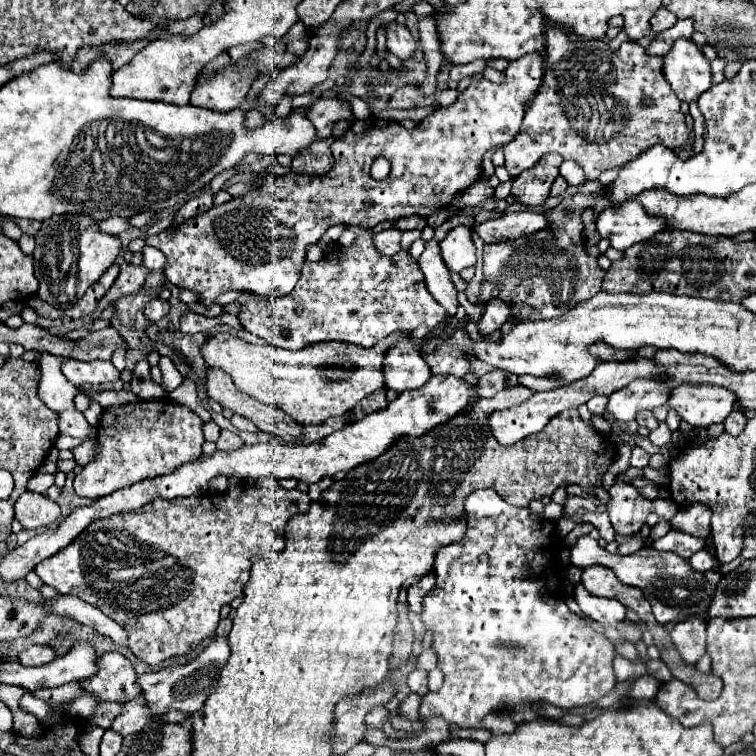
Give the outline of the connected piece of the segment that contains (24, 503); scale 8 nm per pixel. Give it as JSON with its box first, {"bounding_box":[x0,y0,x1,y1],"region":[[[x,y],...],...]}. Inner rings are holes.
{"bounding_box":[14,493,60,529],"region":[[[22,493],[16,501],[16,515],[14,515],[24,529],[40,529],[54,523],[60,517],[58,503],[50,501],[38,493]]]}

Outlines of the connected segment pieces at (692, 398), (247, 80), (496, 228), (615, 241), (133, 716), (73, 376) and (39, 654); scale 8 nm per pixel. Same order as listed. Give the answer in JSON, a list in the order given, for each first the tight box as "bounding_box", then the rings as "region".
[{"bounding_box":[666,387,734,429],"region":[[[678,387],[666,405],[692,427],[708,429],[728,417],[734,409],[734,395],[722,387]]]},{"bounding_box":[190,43,262,113],"region":[[[244,43],[244,45],[228,49],[218,59],[210,61],[210,67],[206,67],[206,71],[200,75],[200,81],[196,83],[196,87],[190,95],[190,103],[194,107],[204,107],[204,109],[220,111],[220,113],[236,109],[242,103],[242,99],[246,97],[246,93],[250,91],[250,85],[254,83],[256,75],[252,69],[238,69],[234,63],[236,63],[236,59],[240,59],[240,57],[244,57],[244,55],[260,49],[260,47],[262,47],[262,43]]]},{"bounding_box":[474,211,550,243],"region":[[[518,211],[518,213],[504,213],[498,219],[476,225],[474,231],[486,243],[500,243],[500,241],[514,241],[526,235],[534,235],[536,231],[542,231],[548,227],[550,223],[542,213]]]},{"bounding_box":[596,199,666,251],"region":[[[634,199],[618,203],[618,207],[606,207],[596,221],[598,233],[610,239],[610,245],[620,251],[626,251],[634,243],[652,239],[656,233],[664,231],[664,227],[666,219],[650,215]]]},{"bounding_box":[110,697,152,737],"region":[[[136,697],[128,705],[122,707],[122,711],[112,721],[110,729],[120,733],[122,737],[126,737],[126,735],[132,735],[132,733],[140,731],[148,721],[152,721],[152,715],[142,707],[142,699]]]},{"bounding_box":[62,359,120,385],"region":[[[66,359],[62,361],[62,373],[70,383],[78,385],[102,385],[106,381],[118,381],[120,371],[110,361],[78,361],[78,359]]]},{"bounding_box":[18,645,56,667],"region":[[[32,645],[18,655],[18,663],[26,667],[40,667],[40,665],[50,663],[54,657],[56,655],[50,645]]]}]

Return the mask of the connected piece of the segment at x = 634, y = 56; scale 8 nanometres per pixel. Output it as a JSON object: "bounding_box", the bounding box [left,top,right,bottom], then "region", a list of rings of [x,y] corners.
{"bounding_box":[504,25,689,179],"region":[[[554,25],[546,29],[546,41],[548,49],[542,87],[526,105],[526,115],[518,139],[504,147],[506,169],[512,177],[532,167],[542,155],[558,153],[564,159],[572,159],[582,165],[588,179],[598,179],[602,171],[626,165],[630,159],[634,159],[634,155],[640,155],[654,143],[666,145],[670,149],[686,145],[689,130],[685,115],[680,111],[680,99],[674,95],[662,75],[662,57],[646,55],[646,49],[632,41],[622,43],[618,51],[608,49],[606,41],[580,43],[580,39],[570,39],[566,31]]]}

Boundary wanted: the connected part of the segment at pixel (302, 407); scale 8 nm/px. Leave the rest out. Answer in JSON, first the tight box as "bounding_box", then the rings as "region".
{"bounding_box":[200,333,408,425],"region":[[[218,333],[200,347],[200,355],[208,367],[228,373],[240,391],[252,395],[260,403],[282,409],[300,425],[318,425],[328,417],[344,415],[354,409],[360,399],[384,387],[380,361],[392,339],[408,339],[408,335],[394,333],[368,349],[338,343],[336,349],[332,345],[324,349],[310,345],[300,351],[286,351],[274,345],[252,345],[234,335]]]}

